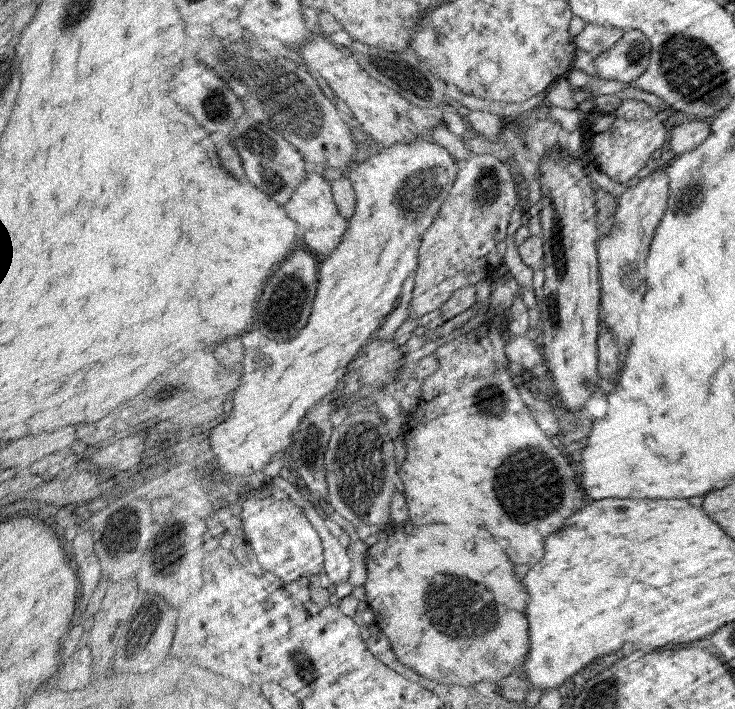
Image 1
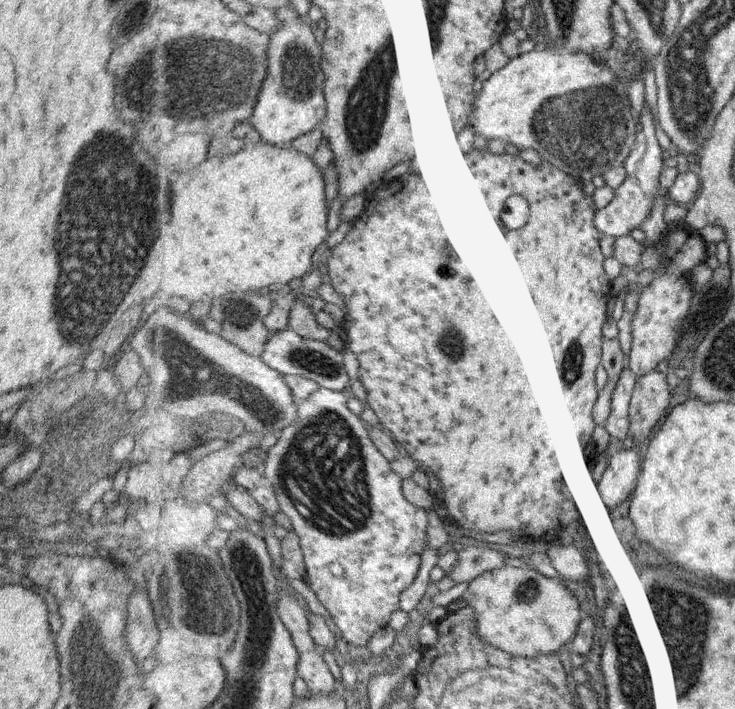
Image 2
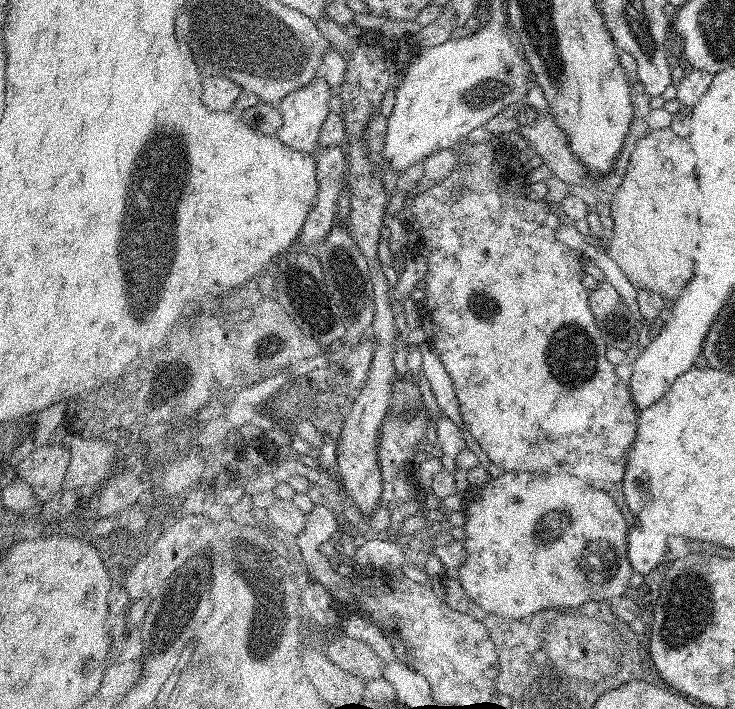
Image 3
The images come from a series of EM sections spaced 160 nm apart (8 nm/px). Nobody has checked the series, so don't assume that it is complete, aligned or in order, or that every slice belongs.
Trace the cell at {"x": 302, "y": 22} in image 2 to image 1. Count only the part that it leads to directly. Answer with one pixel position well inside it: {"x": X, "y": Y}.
{"x": 314, "y": 210}

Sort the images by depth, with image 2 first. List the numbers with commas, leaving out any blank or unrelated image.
2, 3, 1

